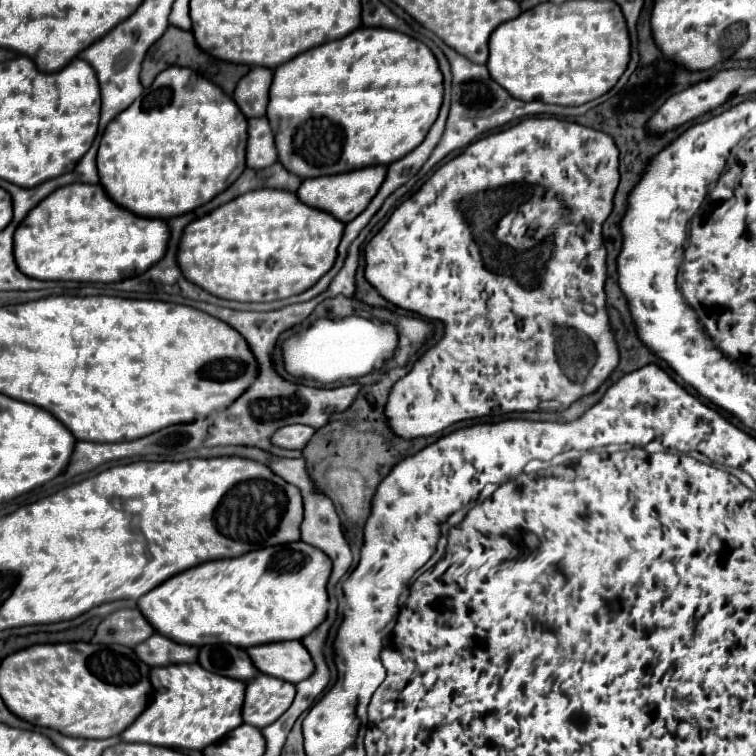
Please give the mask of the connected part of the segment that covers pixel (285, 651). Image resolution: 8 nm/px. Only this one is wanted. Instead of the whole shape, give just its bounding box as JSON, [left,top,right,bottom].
[247,640,315,684]

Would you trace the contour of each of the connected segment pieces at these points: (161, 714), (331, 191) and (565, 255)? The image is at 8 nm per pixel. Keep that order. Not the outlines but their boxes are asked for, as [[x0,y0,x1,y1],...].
[[121,664,245,750],[297,166,387,224],[365,118,619,438]]

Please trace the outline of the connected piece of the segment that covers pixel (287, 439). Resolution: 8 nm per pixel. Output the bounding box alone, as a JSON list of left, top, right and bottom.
[271,424,315,450]

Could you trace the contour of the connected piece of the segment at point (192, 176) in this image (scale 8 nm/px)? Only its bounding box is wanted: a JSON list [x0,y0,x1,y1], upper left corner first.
[97,66,247,220]

